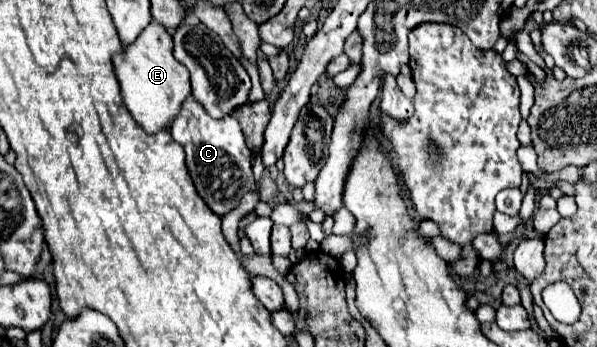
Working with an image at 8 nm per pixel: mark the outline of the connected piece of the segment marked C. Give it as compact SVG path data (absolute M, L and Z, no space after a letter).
M191 96L187 98L179 118L175 118L175 122L171 124L171 134L185 148L187 168L197 188L197 194L217 216L231 212L239 204L241 196L251 186L255 186L251 174L251 152L245 144L241 126L233 116L223 116L215 120Z

